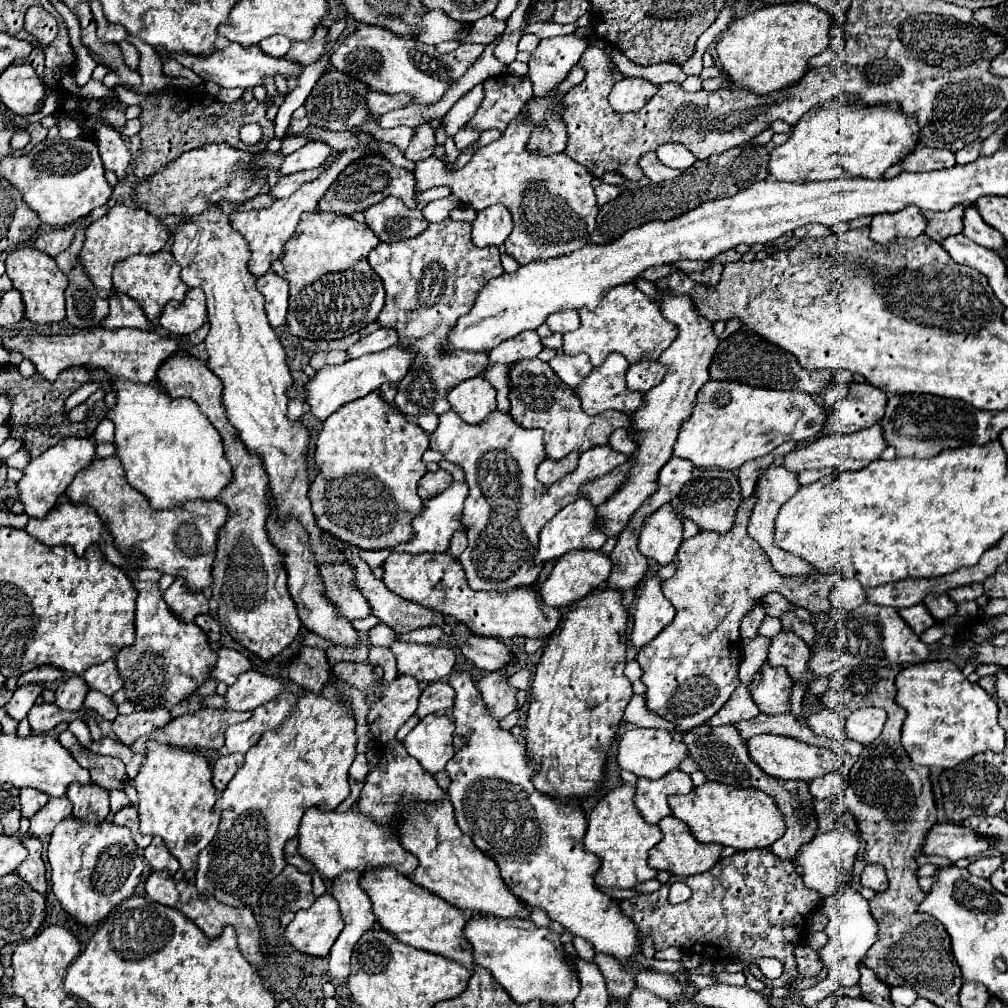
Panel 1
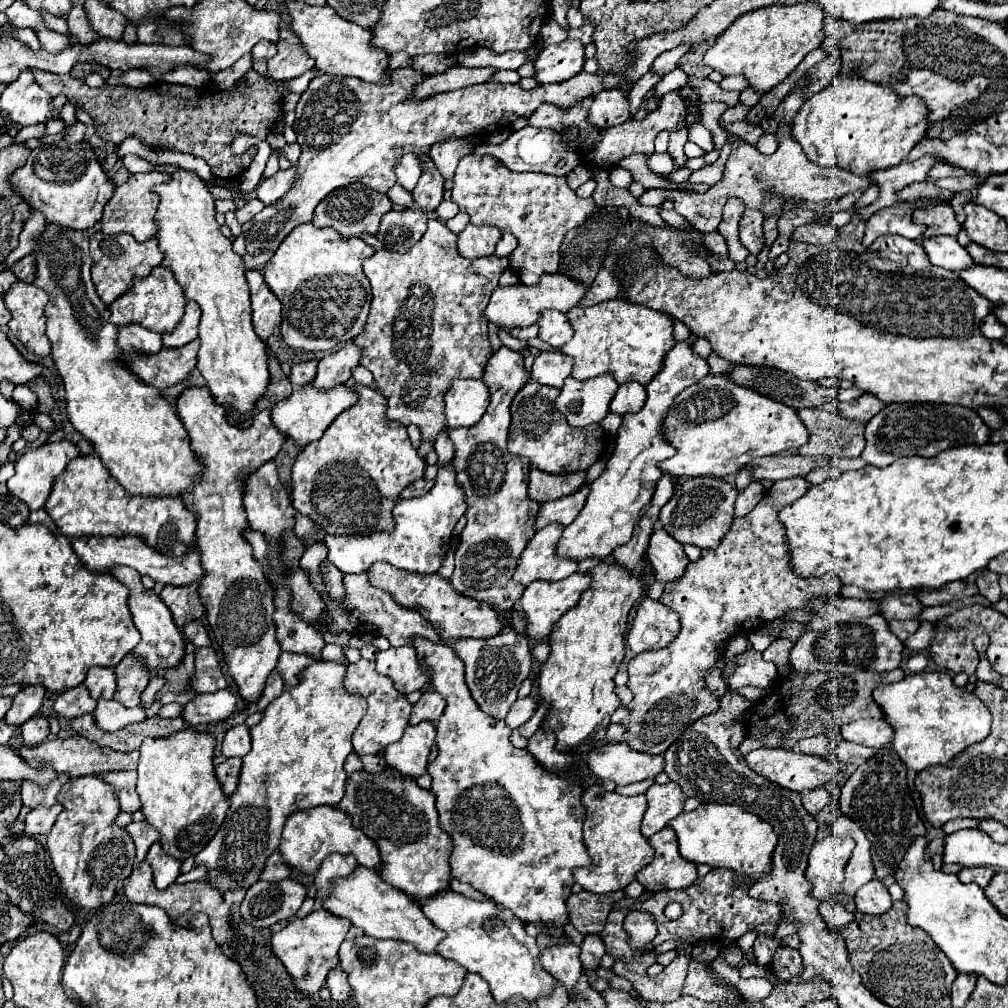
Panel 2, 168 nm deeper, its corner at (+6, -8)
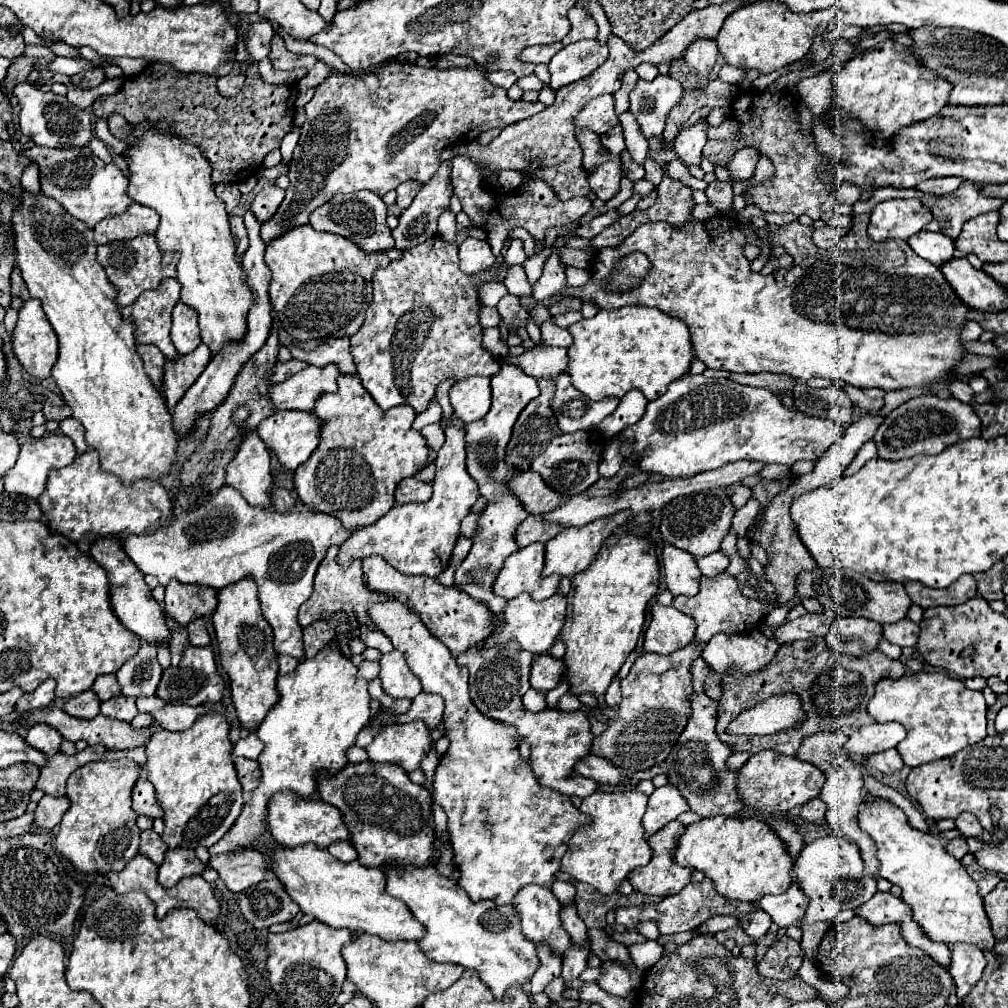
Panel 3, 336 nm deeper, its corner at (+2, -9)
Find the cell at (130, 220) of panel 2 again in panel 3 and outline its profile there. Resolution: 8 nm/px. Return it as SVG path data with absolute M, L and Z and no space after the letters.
M133 202L121 216L101 220L93 228L93 232L97 244L109 244L115 240L131 240L139 234L155 234L157 226L159 226L157 212Z

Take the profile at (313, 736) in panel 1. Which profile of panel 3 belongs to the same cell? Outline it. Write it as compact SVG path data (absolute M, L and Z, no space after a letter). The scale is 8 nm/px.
M323 646L313 658L299 662L291 674L279 676L277 688L281 700L273 706L257 732L259 740L265 744L257 758L263 772L261 784L243 806L233 828L209 848L209 854L231 852L235 846L259 848L263 832L267 832L267 800L281 790L293 790L299 796L311 798L317 792L315 772L341 770L347 764L347 748L355 744L359 730L371 720L367 680L357 678L357 666L331 646Z

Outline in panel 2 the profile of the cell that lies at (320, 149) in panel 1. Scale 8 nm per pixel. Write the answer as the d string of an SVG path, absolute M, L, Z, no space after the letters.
M291 165L285 171L277 171L275 175L263 179L263 183L257 189L257 199L261 199L265 205L271 205L273 201L277 201L281 195L285 195L289 191L289 185L293 185L293 177L297 167Z

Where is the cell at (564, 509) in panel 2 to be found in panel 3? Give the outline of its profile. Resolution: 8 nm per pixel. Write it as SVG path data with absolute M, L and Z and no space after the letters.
M527 516L515 530L515 542L519 548L525 548L533 542L547 542L551 538L555 538L557 532L561 532L563 526L557 524L545 524L541 522L539 516Z

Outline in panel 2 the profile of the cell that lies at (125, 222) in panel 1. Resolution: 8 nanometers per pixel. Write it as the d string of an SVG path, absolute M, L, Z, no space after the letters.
M95 231L89 237L89 253L93 259L91 277L95 283L95 289L105 305L111 305L119 295L123 295L131 283L133 277L147 277L153 267L157 267L163 259L163 253L159 251L157 239L147 239L143 243L135 241L133 235L121 233L121 235L105 235L101 231Z

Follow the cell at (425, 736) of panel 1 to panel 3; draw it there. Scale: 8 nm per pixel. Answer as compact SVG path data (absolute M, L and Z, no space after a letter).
M417 720L407 724L393 724L373 736L373 742L365 748L371 762L397 764L403 770L419 768L419 762L431 748L429 728Z

